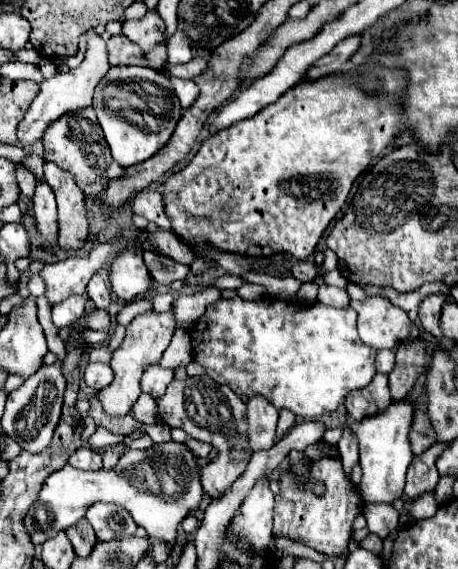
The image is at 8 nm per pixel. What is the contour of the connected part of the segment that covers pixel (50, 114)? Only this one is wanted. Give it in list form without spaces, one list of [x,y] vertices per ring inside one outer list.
[[[91,33],[91,35],[89,35],[89,41],[87,41],[87,51],[85,51],[83,63],[81,63],[77,69],[71,69],[71,71],[65,73],[65,75],[53,75],[51,79],[45,79],[45,81],[41,83],[41,89],[39,89],[37,97],[33,99],[33,103],[31,103],[25,119],[19,123],[19,129],[17,129],[17,139],[19,139],[19,143],[23,143],[23,145],[33,145],[33,143],[41,141],[45,129],[47,129],[53,121],[57,121],[59,117],[63,117],[65,113],[91,107],[93,89],[95,89],[95,85],[105,77],[107,69],[109,69],[109,61],[107,61],[105,41],[103,41],[99,35],[93,35],[93,33]]]

